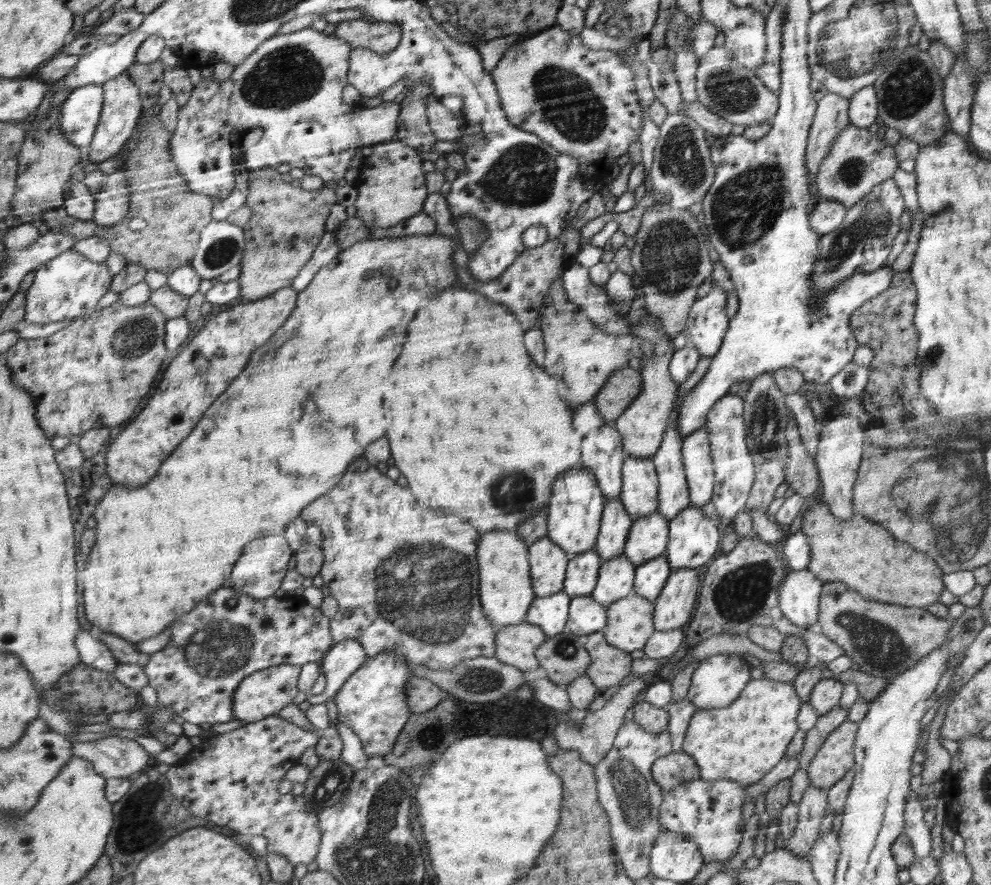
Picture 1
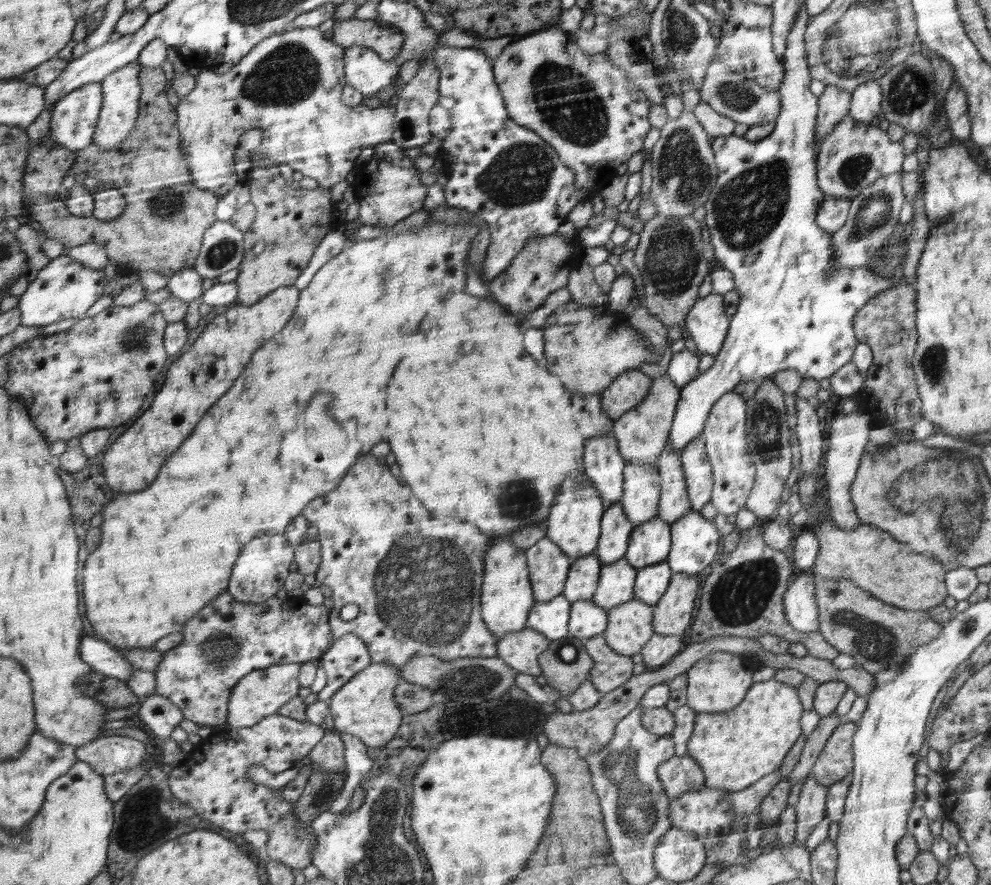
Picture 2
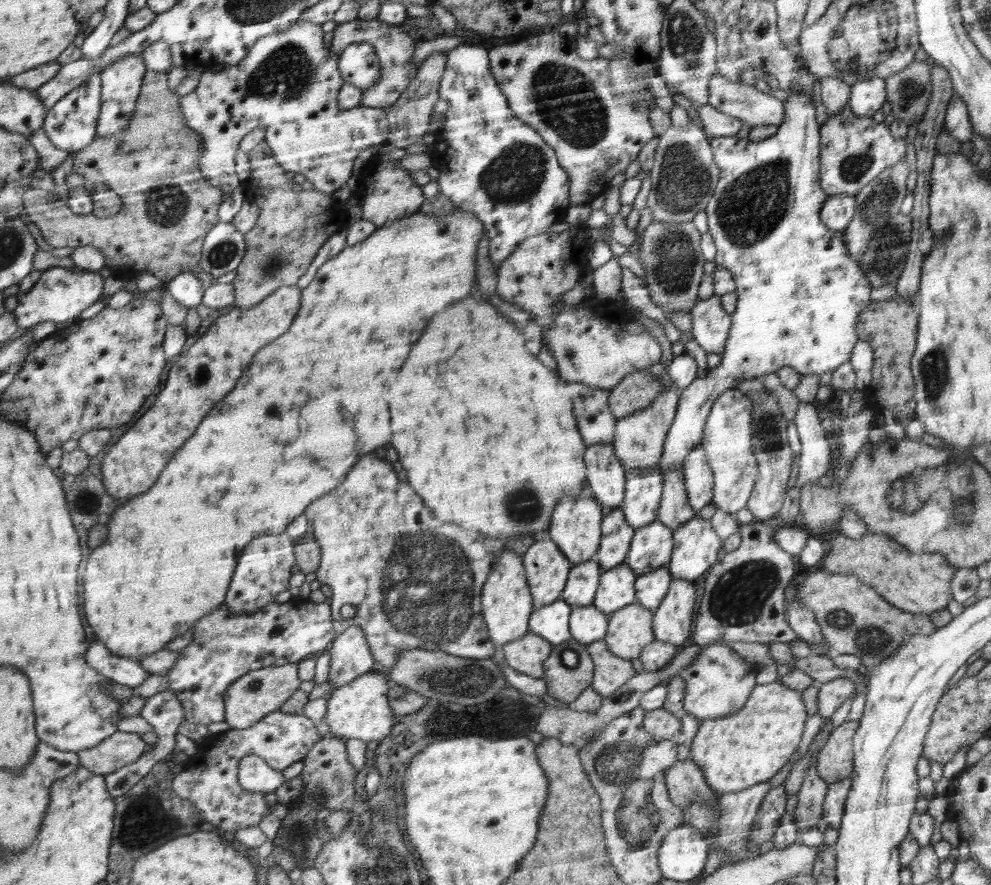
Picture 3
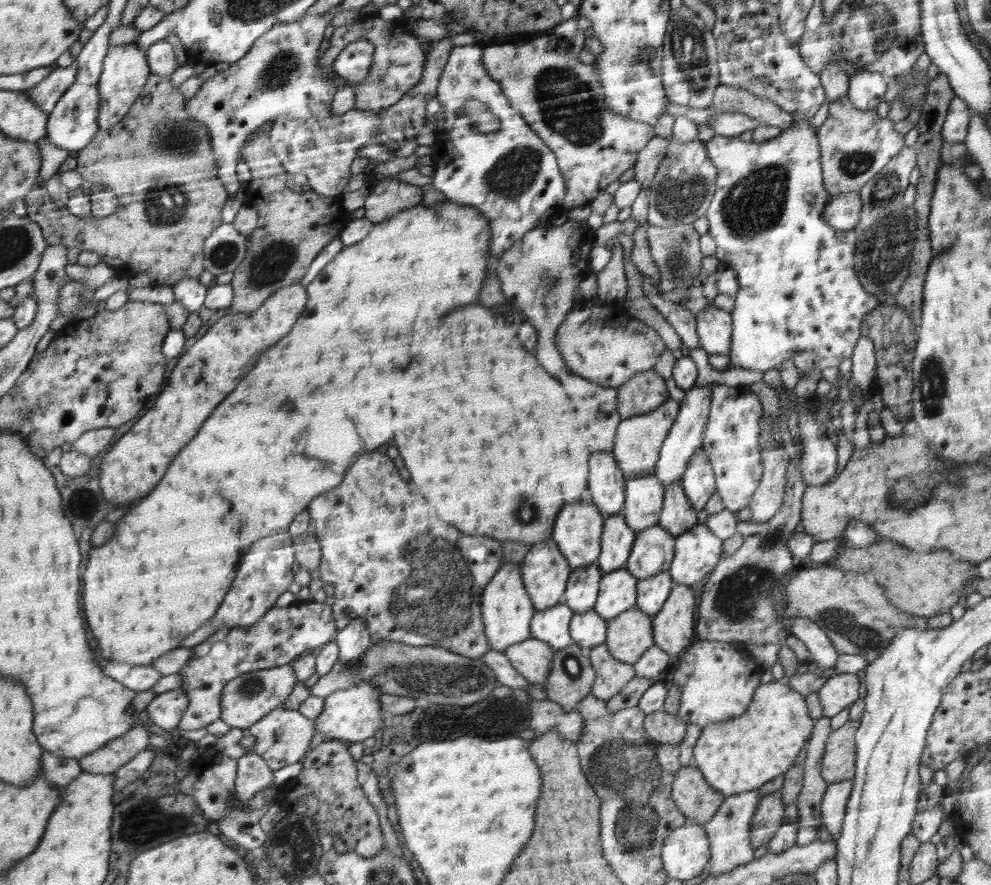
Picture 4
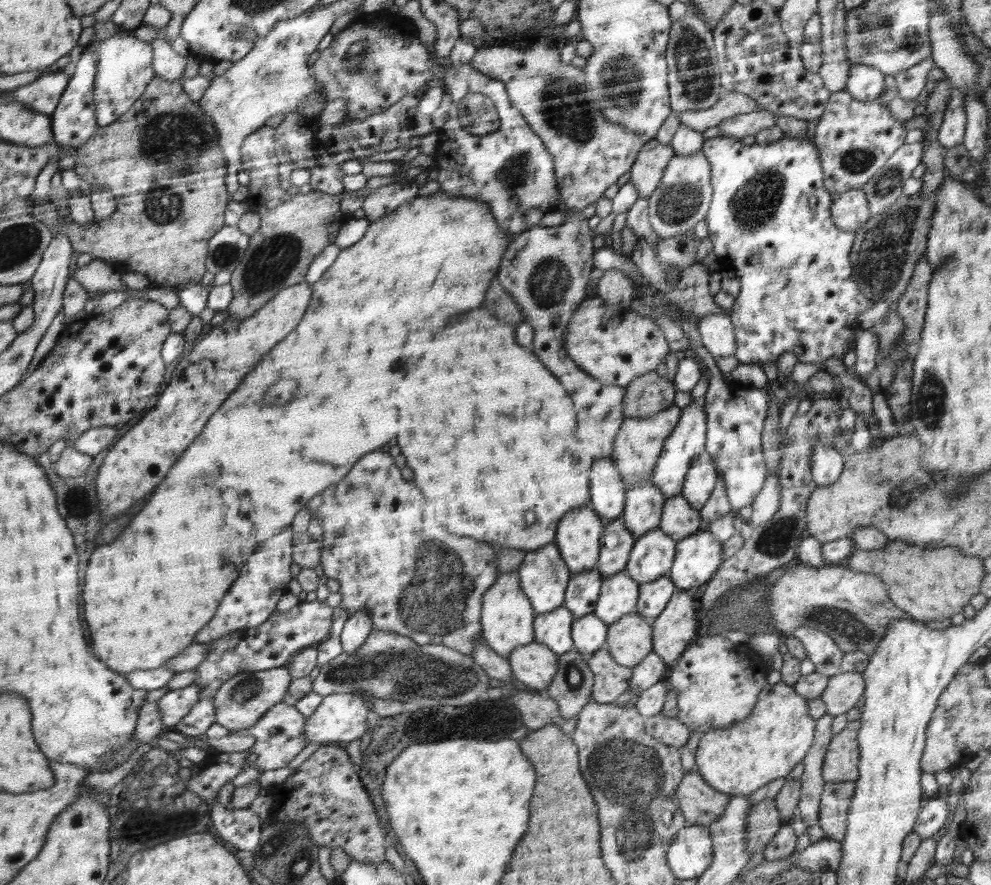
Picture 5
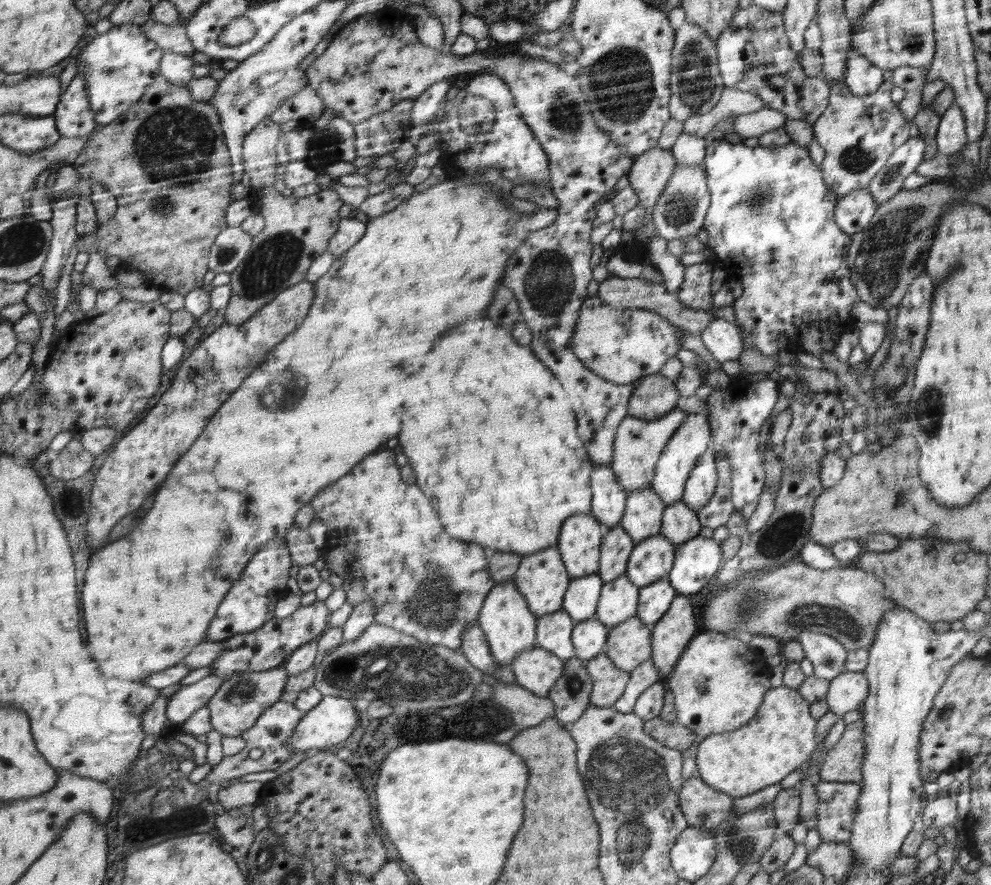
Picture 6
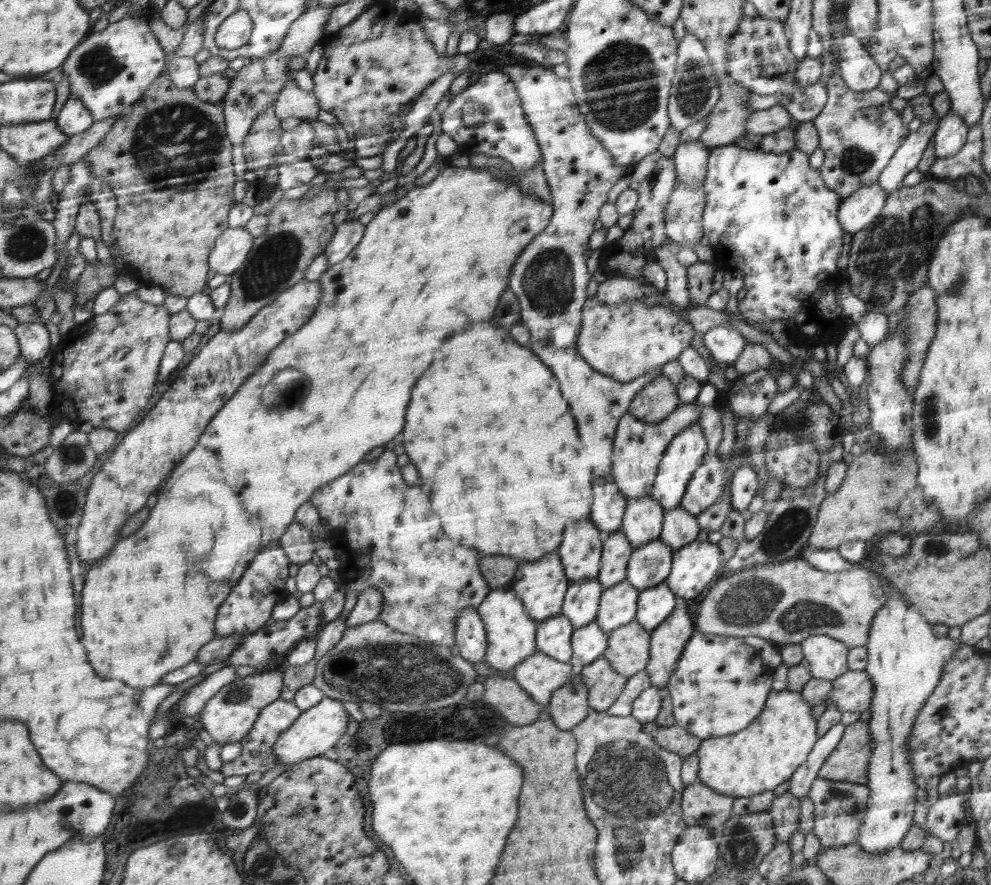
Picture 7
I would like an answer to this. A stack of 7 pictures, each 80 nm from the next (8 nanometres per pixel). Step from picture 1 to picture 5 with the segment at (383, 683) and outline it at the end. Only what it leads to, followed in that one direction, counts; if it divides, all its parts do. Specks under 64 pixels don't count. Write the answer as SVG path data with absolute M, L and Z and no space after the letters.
M338 693L324 697L322 704L312 716L307 716L306 729L303 732L307 742L329 742L348 744L358 740L368 730L368 714L370 708L364 704L366 700L362 693Z

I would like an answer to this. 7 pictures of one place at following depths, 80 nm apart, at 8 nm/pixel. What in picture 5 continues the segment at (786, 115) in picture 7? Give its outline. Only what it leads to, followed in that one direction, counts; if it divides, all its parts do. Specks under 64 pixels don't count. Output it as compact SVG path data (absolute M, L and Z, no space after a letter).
M760 109L749 113L740 113L733 118L726 118L718 124L718 128L726 134L726 137L742 139L744 136L755 135L757 132L775 125L776 114Z

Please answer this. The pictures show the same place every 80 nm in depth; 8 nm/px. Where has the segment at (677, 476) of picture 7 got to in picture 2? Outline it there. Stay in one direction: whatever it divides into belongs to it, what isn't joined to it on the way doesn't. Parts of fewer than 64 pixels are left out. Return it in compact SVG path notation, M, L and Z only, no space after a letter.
M805 5L801 6L799 16L796 17L795 24L792 25L791 32L787 36L787 48L783 54L784 76L778 88L778 94L782 99L782 108L779 116L774 121L774 130L764 138L752 142L751 139L743 136L736 136L734 133L728 136L715 137L711 144L715 156L715 165L718 167L719 173L716 184L711 190L708 200L703 204L706 210L705 226L709 230L711 236L711 245L714 247L715 263L729 270L732 273L735 284L735 292L739 296L739 304L736 313L730 316L731 327L727 334L726 340L723 342L721 351L715 356L716 360L712 364L712 368L699 374L694 380L690 381L686 386L681 387L682 396L680 397L678 408L673 416L673 424L669 433L668 445L672 445L677 453L681 453L682 449L694 438L701 436L704 426L707 425L707 418L711 414L711 410L715 406L715 402L723 397L724 394L731 392L739 382L752 381L755 379L764 379L765 377L773 377L774 374L787 369L798 371L804 378L813 378L814 380L824 380L829 378L842 366L851 362L855 348L858 346L859 339L855 334L855 316L865 305L878 296L878 292L886 291L892 286L892 275L889 277L878 278L876 274L868 270L868 268L855 266L855 268L835 268L835 250L831 247L831 234L826 230L822 230L815 221L816 213L826 200L826 195L818 185L818 158L815 152L815 128L818 124L818 97L814 96L809 90L811 74L809 64L807 63L807 54L805 52L805 31L809 23L809 12L805 9Z

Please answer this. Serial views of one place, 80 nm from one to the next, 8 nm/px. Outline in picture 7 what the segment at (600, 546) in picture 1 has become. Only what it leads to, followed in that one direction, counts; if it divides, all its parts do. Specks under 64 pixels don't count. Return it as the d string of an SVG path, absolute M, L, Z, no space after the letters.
M621 530L610 533L602 546L602 568L598 582L609 589L626 578L627 564L632 554L631 542Z

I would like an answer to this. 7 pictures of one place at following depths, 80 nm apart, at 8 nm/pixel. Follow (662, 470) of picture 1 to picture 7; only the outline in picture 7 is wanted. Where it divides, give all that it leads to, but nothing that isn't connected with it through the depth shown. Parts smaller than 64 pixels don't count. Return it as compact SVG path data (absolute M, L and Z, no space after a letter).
M682 507L669 510L663 524L663 536L660 540L671 546L674 552L682 549L684 545L690 545L700 532L696 517Z

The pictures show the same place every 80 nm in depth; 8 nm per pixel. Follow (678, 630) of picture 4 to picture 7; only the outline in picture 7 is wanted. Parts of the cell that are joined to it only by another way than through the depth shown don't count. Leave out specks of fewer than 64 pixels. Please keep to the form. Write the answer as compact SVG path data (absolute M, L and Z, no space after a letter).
M685 600L674 607L672 614L652 631L651 660L648 661L647 671L651 685L665 692L671 674L676 670L686 642L694 632L694 624L690 622Z

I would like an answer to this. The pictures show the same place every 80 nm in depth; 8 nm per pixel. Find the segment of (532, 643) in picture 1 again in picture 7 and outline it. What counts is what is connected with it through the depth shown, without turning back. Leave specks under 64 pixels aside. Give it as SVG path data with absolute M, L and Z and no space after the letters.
M536 652L514 668L514 679L519 682L534 702L547 705L552 693L572 680L577 668L570 662L560 662L547 654Z

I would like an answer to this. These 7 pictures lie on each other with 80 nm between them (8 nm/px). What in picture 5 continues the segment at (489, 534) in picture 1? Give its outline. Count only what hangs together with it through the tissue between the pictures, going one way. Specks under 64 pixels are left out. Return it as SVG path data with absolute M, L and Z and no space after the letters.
M517 572L498 574L500 582L488 590L488 598L484 598L484 634L482 639L500 656L508 658L520 645L535 641L534 620L536 614L532 603L522 589Z

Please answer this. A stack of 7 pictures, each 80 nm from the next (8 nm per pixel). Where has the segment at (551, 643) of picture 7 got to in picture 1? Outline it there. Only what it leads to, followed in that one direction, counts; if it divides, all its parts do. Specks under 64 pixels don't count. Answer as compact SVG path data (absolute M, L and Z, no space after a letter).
M563 590L550 597L535 597L526 616L526 621L540 626L548 636L555 637L564 632L566 628L571 597Z

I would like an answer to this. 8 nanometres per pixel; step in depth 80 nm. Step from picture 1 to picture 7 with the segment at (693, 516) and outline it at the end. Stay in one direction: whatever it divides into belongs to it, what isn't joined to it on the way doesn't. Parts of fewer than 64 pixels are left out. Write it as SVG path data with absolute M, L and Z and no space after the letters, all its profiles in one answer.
M692 541L674 552L674 565L665 584L682 600L698 596L720 568L720 548L710 541Z

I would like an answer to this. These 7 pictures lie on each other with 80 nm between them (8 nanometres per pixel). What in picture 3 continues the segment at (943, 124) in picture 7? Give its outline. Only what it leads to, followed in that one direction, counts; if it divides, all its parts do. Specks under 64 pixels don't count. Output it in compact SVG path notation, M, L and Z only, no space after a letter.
M956 93L950 97L945 114L944 129L950 136L962 142L963 145L968 144L971 135L974 133L974 126L971 122L970 111L967 109L967 103Z

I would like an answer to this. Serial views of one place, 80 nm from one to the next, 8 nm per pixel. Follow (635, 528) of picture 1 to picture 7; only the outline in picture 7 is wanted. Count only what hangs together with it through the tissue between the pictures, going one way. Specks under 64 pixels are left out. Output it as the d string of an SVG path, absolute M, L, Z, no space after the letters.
M660 539L640 545L632 552L625 580L641 591L664 583L674 565L674 550Z

